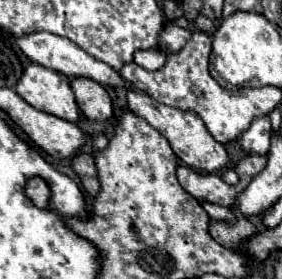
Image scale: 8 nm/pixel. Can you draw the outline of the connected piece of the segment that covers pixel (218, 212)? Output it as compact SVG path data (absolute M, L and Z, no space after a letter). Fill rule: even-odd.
M201 201L201 207L207 211L207 215L209 217L213 217L213 219L227 219L227 221L235 221L235 213L231 211L231 209L227 209L227 207L221 207L221 205L213 205L213 203L205 203L205 201Z

